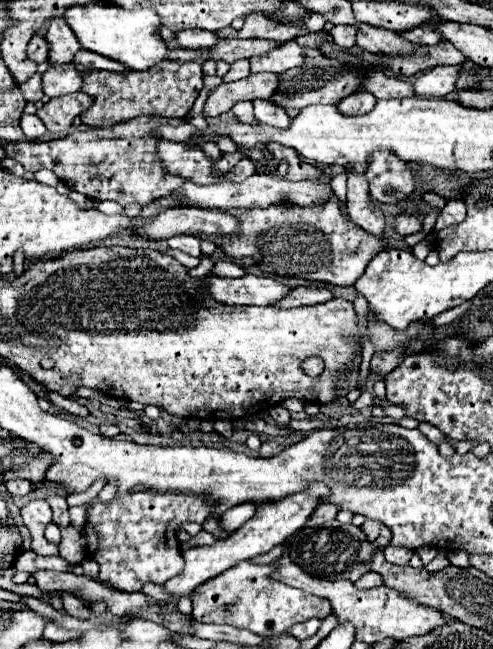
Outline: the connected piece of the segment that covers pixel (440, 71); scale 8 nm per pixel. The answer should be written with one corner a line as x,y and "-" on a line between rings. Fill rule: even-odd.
436,66
418,74
412,82
414,94
420,98
444,98
456,86
460,66

